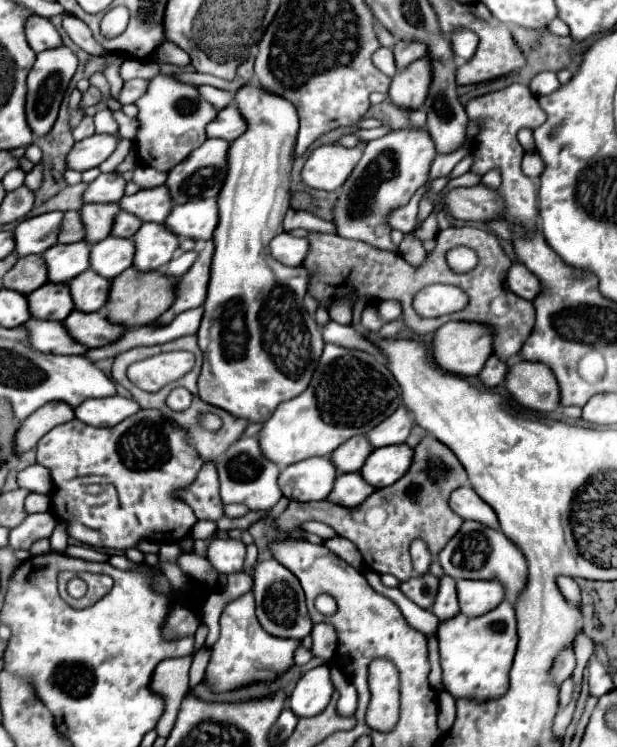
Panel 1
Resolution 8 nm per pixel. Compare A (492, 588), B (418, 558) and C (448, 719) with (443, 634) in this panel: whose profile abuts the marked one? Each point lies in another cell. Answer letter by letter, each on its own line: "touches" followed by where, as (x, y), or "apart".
A: touches (481, 614)
B: apart
C: touches (450, 693)

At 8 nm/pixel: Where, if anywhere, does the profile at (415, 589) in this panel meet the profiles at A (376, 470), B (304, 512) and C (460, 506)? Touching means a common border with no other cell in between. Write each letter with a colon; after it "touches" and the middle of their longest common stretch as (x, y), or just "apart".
A: apart
B: touches (408, 579)
C: apart

